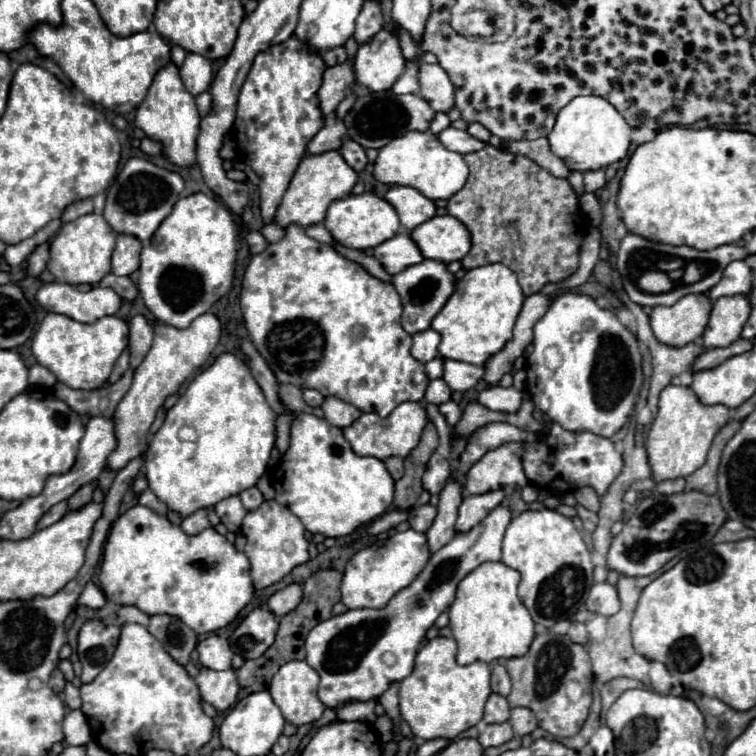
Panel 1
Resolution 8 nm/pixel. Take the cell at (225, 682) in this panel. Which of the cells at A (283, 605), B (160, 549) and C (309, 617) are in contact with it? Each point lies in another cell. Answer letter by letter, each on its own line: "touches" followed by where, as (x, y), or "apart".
A: apart
B: apart
C: touches (238, 682)

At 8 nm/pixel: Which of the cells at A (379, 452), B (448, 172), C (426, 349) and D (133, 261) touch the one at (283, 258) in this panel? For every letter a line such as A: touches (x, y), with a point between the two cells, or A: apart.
A: touches (392, 410)
B: apart
C: touches (411, 353)
D: apart

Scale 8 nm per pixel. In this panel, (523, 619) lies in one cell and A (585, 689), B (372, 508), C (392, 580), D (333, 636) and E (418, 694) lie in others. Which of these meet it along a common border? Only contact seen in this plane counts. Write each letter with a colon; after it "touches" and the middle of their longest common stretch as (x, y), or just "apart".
A: touches (525, 653)
B: apart
C: apart
D: touches (466, 576)
E: touches (466, 664)

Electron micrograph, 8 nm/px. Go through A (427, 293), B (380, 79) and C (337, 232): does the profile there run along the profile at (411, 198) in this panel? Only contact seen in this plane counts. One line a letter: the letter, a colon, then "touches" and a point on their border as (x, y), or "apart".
A: apart
B: apart
C: touches (395, 211)

